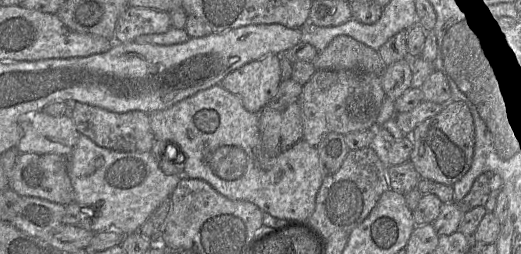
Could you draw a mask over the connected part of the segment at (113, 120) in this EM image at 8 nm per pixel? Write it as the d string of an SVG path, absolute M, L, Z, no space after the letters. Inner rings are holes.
M76 102L71 119L80 135L87 136L100 147L123 152L150 152L154 135L150 128L149 114L142 111L115 113L106 109Z

